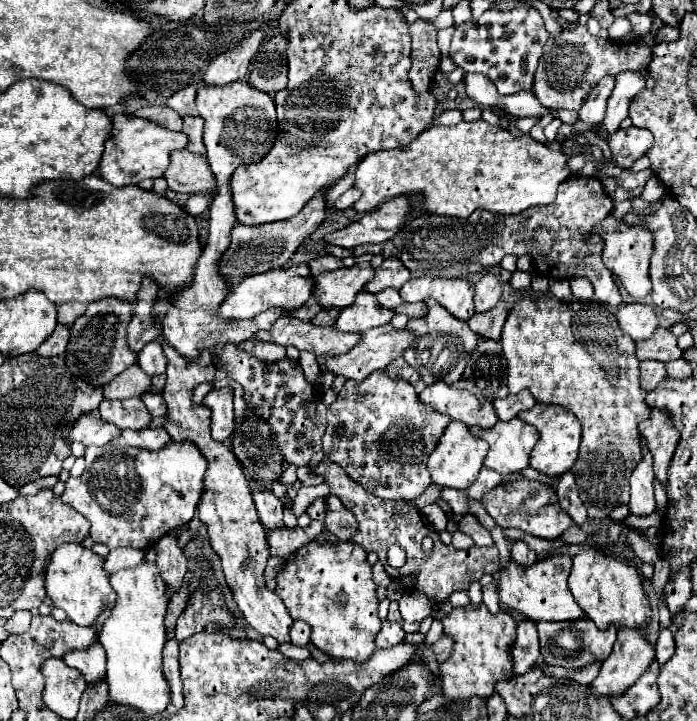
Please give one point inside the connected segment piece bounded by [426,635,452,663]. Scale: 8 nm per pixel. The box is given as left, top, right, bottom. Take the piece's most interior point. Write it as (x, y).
(442, 649)

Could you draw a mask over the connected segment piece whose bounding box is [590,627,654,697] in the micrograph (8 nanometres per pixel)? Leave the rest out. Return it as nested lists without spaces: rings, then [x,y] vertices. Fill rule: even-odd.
[[[620,629],[618,631],[618,639],[614,643],[614,649],[610,653],[610,657],[602,663],[598,677],[592,681],[592,689],[598,691],[598,695],[620,695],[626,691],[626,687],[630,687],[646,669],[648,665],[654,661],[654,647],[652,643],[646,639],[646,635],[642,631],[634,631],[634,629]]]

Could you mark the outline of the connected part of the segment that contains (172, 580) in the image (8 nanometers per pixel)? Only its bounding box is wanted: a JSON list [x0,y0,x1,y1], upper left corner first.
[154,533,188,589]

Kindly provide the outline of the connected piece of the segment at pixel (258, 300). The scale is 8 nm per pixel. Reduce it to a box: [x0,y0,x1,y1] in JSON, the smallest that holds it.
[218,263,312,319]

